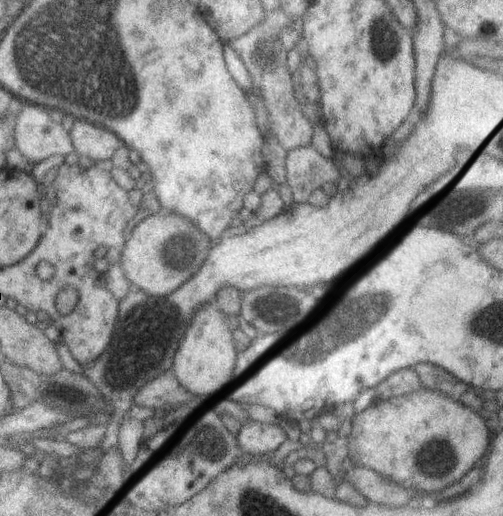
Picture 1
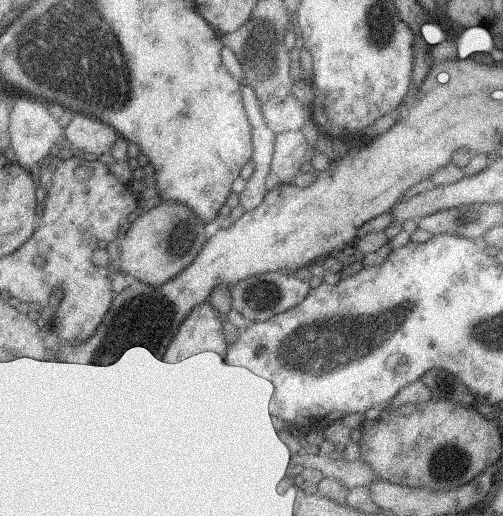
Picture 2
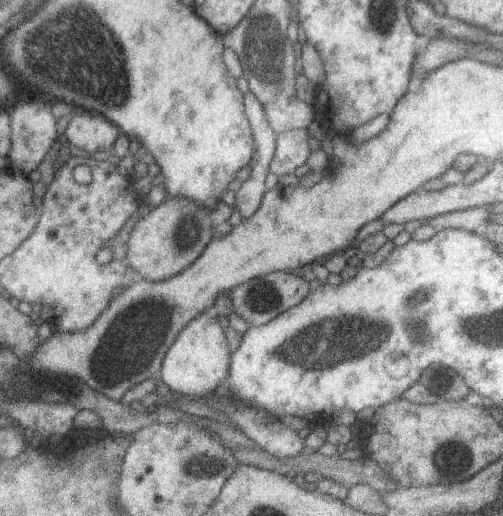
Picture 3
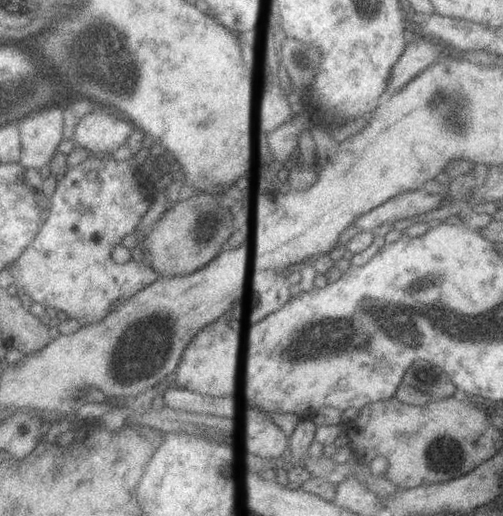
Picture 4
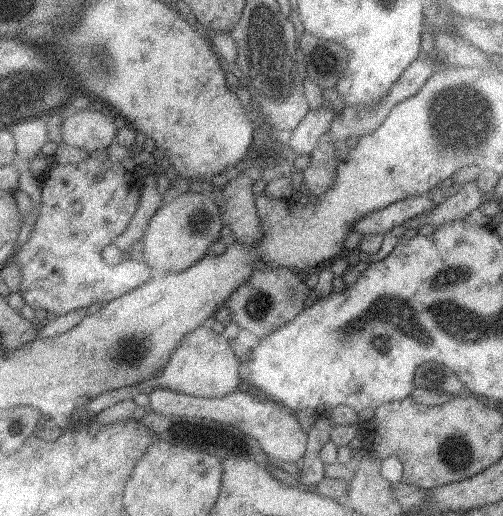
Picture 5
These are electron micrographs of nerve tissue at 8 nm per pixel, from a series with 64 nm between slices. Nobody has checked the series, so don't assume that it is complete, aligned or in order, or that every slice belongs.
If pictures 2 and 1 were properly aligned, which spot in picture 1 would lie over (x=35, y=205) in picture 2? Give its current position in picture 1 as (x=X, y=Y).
(x=40, y=210)

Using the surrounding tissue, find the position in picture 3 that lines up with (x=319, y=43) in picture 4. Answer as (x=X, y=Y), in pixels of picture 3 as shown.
(x=338, y=44)

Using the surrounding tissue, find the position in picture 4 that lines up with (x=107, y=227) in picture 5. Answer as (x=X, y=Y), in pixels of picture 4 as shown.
(x=118, y=228)

